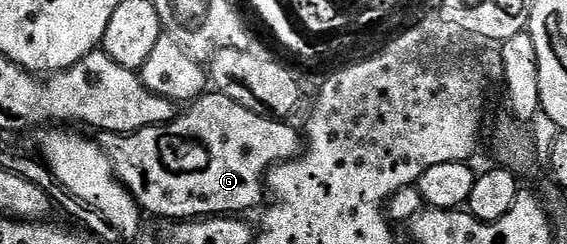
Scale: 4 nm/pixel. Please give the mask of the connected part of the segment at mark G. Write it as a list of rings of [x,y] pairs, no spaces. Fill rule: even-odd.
[[[218,90],[208,91],[190,105],[188,112],[180,111],[168,124],[142,128],[136,132],[99,132],[101,145],[115,171],[115,177],[131,192],[140,209],[148,217],[164,216],[170,222],[190,222],[228,214],[247,214],[265,200],[267,173],[276,164],[294,160],[301,151],[301,132],[291,122],[245,110],[233,98]]]

